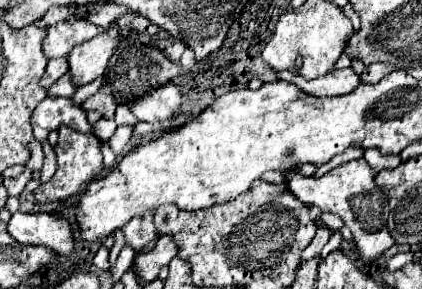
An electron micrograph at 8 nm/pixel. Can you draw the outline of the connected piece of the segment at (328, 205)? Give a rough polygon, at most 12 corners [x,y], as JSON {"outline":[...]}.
{"outline":[[365,159],[323,177],[291,169],[305,205],[337,213],[365,261],[395,241],[389,203]]}

